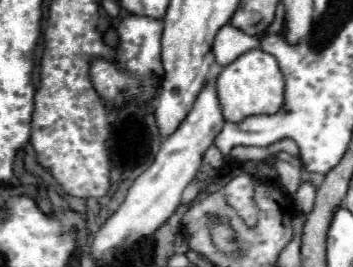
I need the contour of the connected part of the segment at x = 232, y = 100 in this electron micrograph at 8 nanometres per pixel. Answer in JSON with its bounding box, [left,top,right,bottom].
[217,50,285,124]

